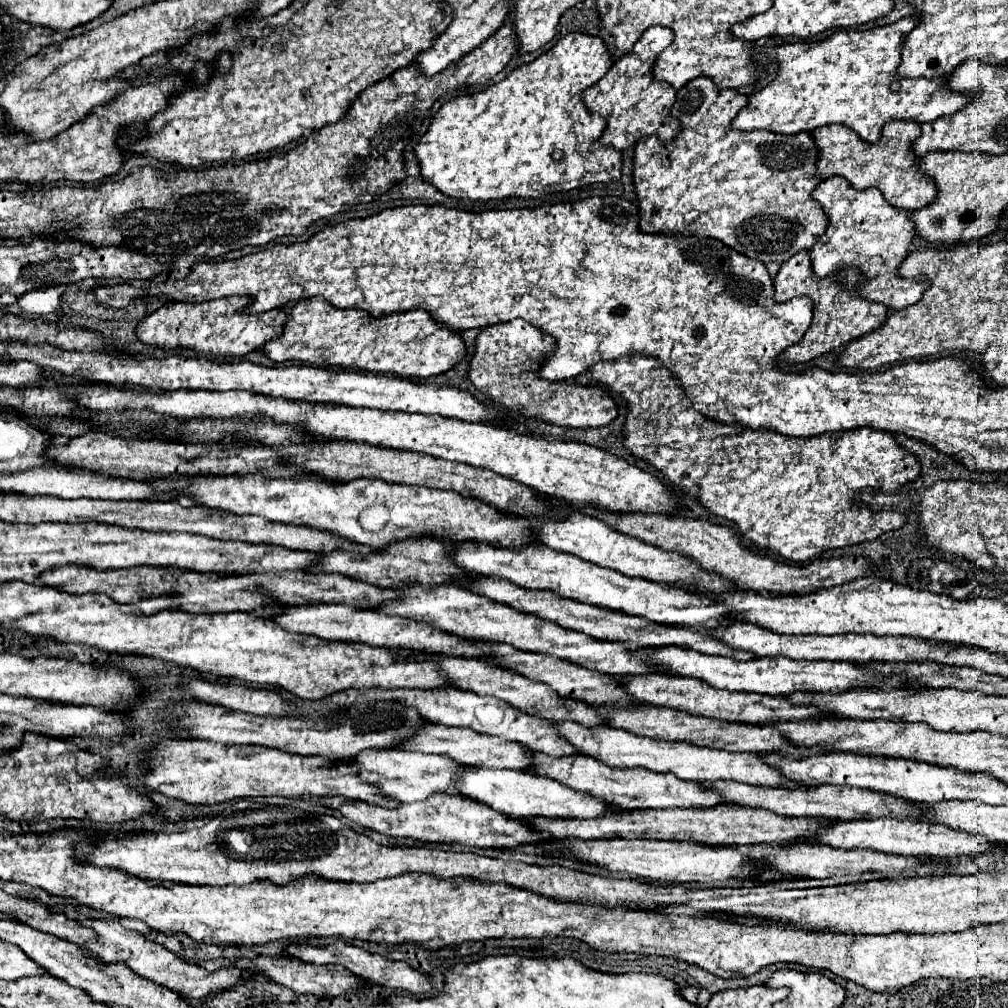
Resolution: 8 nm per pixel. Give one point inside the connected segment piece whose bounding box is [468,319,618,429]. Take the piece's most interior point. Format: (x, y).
(502, 367)

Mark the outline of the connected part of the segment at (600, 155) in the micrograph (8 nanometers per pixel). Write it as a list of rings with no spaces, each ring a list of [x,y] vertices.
[[[582,33],[562,37],[550,51],[532,63],[516,67],[506,79],[472,95],[460,95],[434,113],[428,131],[414,147],[420,177],[448,197],[490,201],[506,197],[540,197],[570,191],[590,183],[620,179],[620,151],[596,145],[606,121],[590,113],[582,103],[582,91],[594,85],[610,69],[610,53],[602,39]]]

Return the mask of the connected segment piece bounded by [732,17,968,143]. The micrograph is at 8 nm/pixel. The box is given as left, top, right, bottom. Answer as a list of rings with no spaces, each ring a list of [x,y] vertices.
[[[904,17],[896,23],[866,29],[866,31],[838,31],[824,41],[816,43],[794,43],[766,47],[764,55],[768,65],[774,67],[774,79],[760,91],[748,95],[748,103],[738,111],[732,121],[732,127],[738,131],[774,131],[784,135],[810,133],[816,127],[842,123],[848,129],[856,131],[866,143],[876,143],[882,127],[890,121],[916,121],[926,123],[944,115],[952,115],[966,105],[966,95],[942,91],[944,79],[898,79],[896,67],[900,61],[900,51],[906,33],[914,27],[916,19]]]

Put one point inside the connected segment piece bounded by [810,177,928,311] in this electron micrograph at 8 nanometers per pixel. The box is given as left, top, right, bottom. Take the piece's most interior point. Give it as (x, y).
(863, 231)

